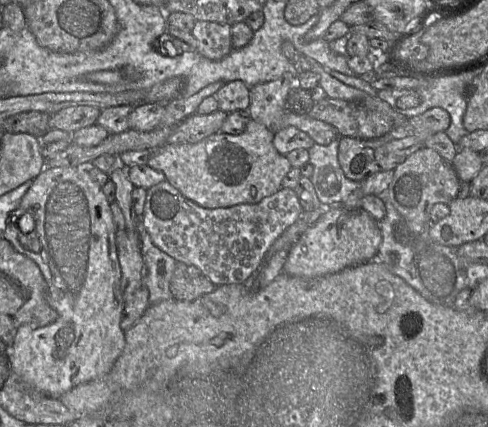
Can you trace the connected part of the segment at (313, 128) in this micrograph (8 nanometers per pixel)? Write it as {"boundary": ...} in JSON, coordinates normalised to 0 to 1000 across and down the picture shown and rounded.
{"boundary":[[[586,241],[586,260],[576,276],[576,302],[590,295],[602,295],[611,300],[613,304],[629,311],[641,326],[643,335],[654,340],[672,340],[682,328],[695,326],[697,321],[693,314],[693,307],[680,293],[668,286],[662,286],[658,281],[643,279],[635,274],[631,267],[609,269],[588,255],[588,241]]]}

